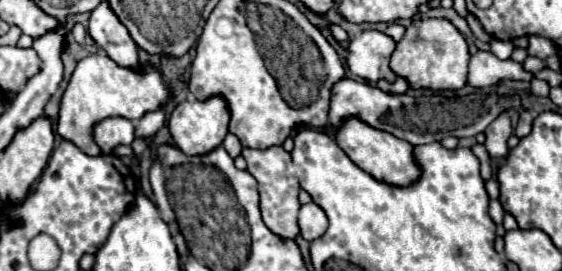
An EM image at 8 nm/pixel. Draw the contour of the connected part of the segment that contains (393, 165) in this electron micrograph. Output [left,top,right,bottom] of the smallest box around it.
[334,115,420,185]

